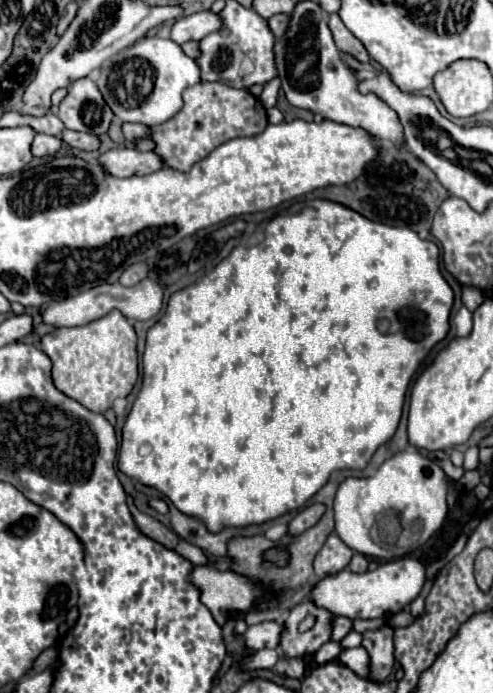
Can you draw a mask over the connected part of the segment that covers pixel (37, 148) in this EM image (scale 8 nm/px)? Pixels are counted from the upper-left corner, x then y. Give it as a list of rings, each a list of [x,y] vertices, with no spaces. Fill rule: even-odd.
[[[37,134],[31,146],[33,156],[43,158],[43,156],[55,156],[57,150],[61,148],[61,140],[55,136],[45,136],[45,134]]]

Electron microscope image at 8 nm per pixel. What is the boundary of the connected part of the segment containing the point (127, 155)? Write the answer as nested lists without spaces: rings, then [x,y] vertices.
[[[117,148],[99,156],[101,168],[115,178],[129,178],[155,172],[163,168],[163,162],[155,152],[139,152],[137,148]]]

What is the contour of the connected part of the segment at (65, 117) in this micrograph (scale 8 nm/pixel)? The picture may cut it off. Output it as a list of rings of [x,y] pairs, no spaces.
[[[81,78],[73,82],[67,98],[59,106],[59,118],[69,130],[89,132],[93,136],[107,134],[113,122],[113,110],[105,104],[93,80]]]

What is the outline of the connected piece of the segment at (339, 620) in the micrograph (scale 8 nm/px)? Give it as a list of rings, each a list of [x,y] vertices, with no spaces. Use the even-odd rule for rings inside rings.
[[[333,616],[333,640],[339,642],[351,630],[351,620],[345,616]]]

